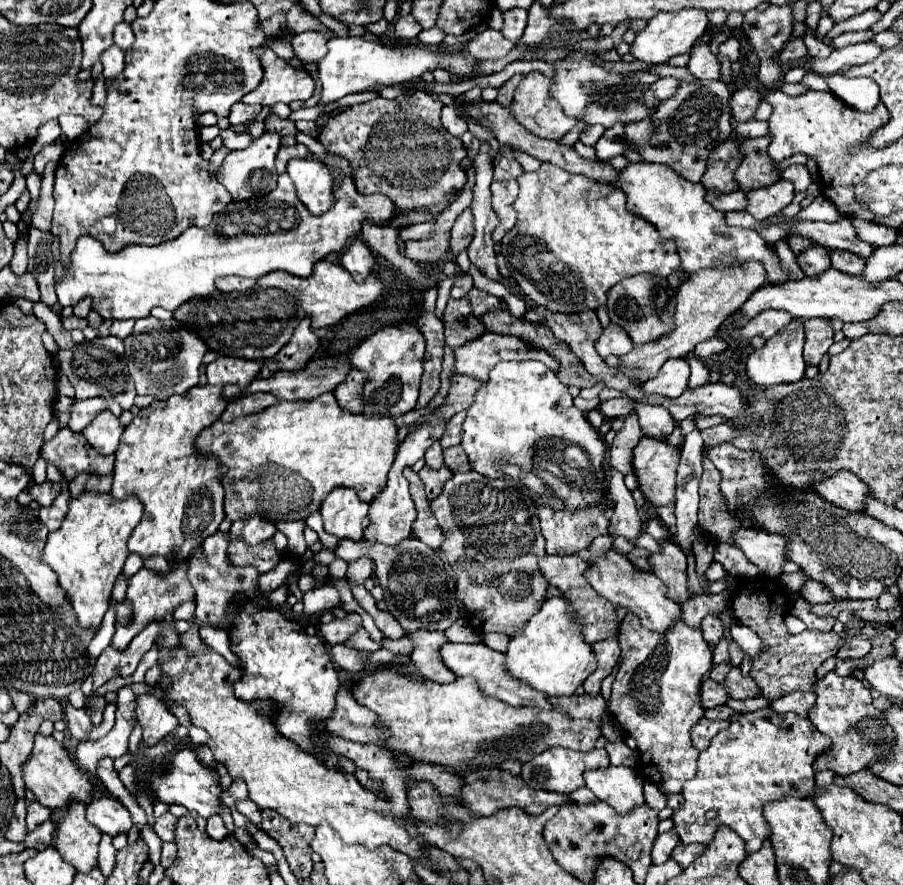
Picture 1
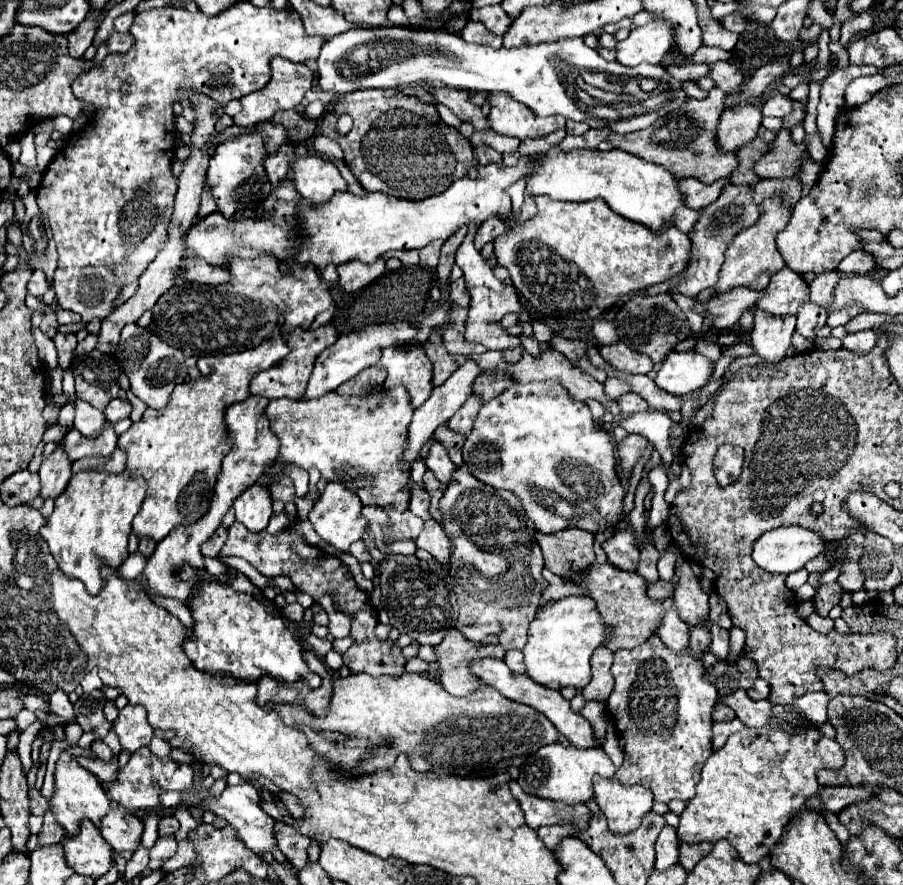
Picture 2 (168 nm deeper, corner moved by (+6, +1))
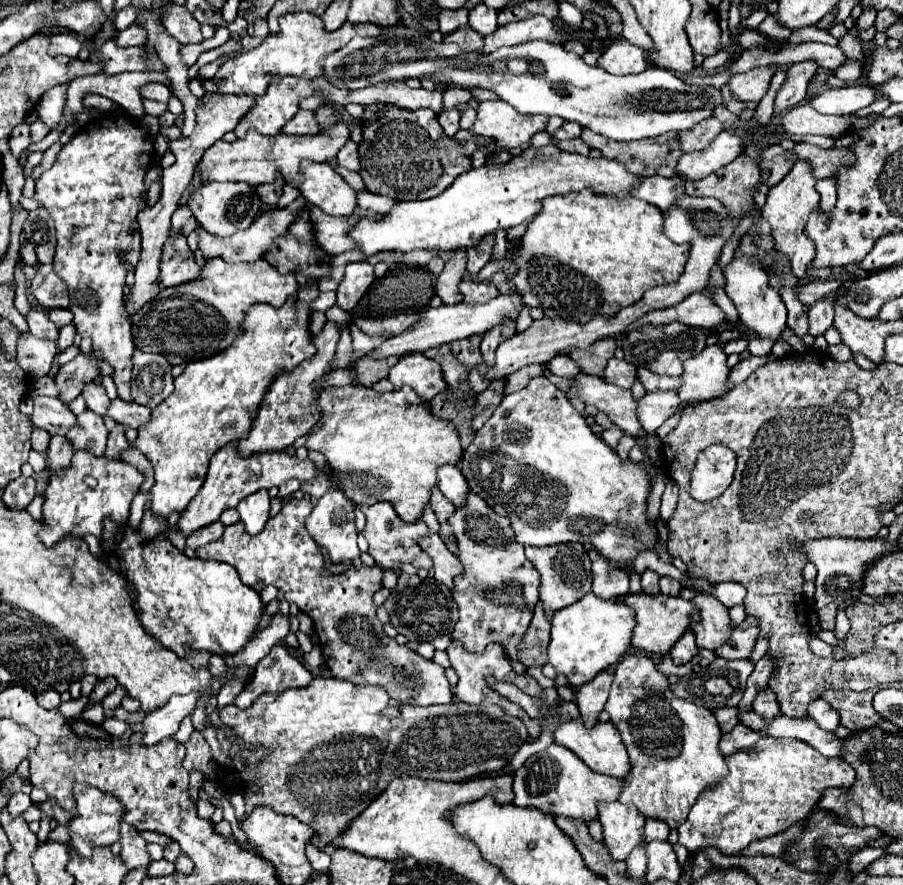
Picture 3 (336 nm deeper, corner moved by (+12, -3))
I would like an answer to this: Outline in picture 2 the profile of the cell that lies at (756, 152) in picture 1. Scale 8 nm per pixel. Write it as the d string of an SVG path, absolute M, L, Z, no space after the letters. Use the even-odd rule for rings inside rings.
M787 130L777 132L771 150L753 164L753 172L761 180L771 178L789 178L799 170L799 162L805 154L803 144L793 144L791 134Z

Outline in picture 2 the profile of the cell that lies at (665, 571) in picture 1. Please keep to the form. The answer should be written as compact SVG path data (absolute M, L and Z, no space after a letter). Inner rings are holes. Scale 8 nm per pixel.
M689 558L675 562L675 576L679 580L673 584L673 604L679 618L689 624L701 624L709 616L709 596L701 590Z

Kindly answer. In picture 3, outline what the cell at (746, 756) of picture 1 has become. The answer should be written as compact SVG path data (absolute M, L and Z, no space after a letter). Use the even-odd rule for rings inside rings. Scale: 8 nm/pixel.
M765 736L765 740L753 746L753 750L739 750L737 754L731 754L725 760L729 766L727 778L717 784L717 788L707 790L705 796L701 796L691 808L687 822L679 826L679 844L685 846L689 852L697 852L701 848L717 848L721 850L721 854L735 856L743 846L749 846L749 842L781 834L793 822L807 818L827 788L849 790L855 782L855 770L849 762L837 758L829 760L817 750L813 750L807 742L801 742L797 738Z

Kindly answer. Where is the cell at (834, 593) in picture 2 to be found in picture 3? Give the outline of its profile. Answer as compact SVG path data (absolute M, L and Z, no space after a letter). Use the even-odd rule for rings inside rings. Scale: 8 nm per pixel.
M829 604L829 606L823 606L821 610L817 610L819 614L819 624L823 630L835 630L835 616L837 616L837 606L835 604Z

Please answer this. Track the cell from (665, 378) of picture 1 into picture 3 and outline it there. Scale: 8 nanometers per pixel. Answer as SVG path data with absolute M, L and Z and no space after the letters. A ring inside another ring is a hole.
M707 346L699 356L683 362L683 386L679 388L681 400L715 400L729 392L727 354L721 346Z

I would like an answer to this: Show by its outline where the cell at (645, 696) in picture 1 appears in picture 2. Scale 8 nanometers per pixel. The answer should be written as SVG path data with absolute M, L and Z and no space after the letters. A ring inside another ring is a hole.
M657 636L647 638L631 650L617 650L613 658L615 688L607 698L607 708L615 718L617 732L625 738L625 762L615 772L621 782L649 788L655 802L679 798L687 802L695 794L695 784L703 762L711 756L711 710L717 690L705 680L707 668L695 654L673 652Z

